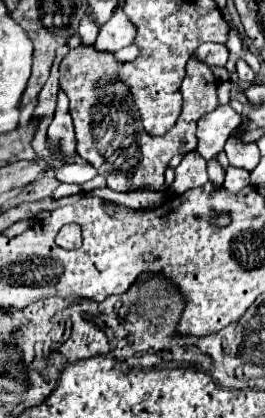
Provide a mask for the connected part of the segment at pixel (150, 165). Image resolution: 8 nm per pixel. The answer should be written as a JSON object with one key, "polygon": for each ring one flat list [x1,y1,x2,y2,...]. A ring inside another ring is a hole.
{"polygon":[[77,46,67,52,61,62,61,90,69,98,69,110,73,116,75,136,77,136,77,150,83,160,93,164,101,176,107,178,107,186,117,192,129,190,159,190,165,182,165,170,173,156,187,154,195,150,195,126,197,120,217,108,217,94,211,84,215,76,195,54,191,54,187,62,187,74,183,78,183,110,175,122,175,126,163,136,151,136,143,130,143,122,139,114,133,110,135,100,127,94,123,82,111,82,109,86,99,86,101,78,113,78,119,70,121,62,115,60,115,54,107,54,95,50,95,46],[107,94,119,94,107,98]]}

